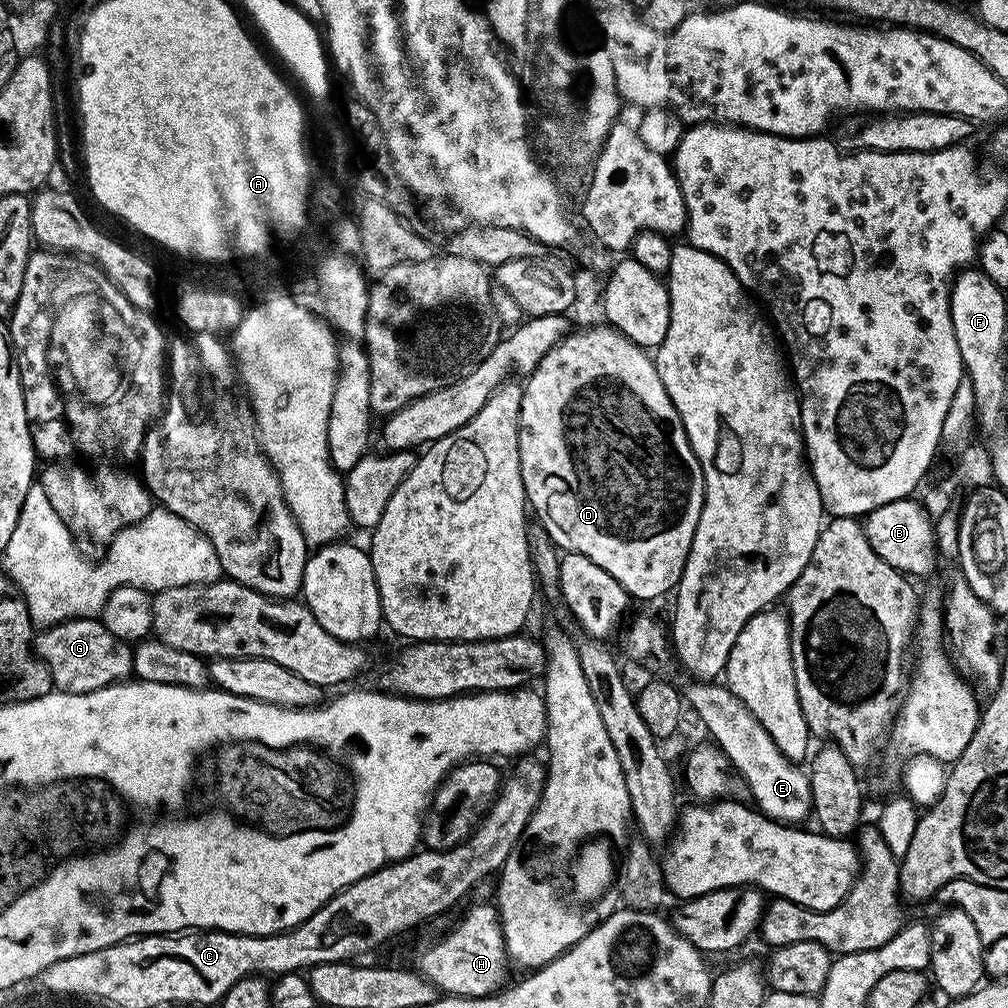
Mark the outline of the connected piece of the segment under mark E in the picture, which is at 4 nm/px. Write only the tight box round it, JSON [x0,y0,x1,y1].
[682,682,813,825]

